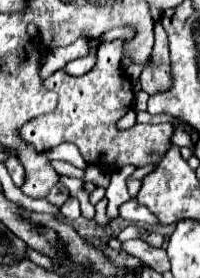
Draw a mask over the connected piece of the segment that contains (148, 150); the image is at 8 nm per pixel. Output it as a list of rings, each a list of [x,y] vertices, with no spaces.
[[[111,40],[101,44],[101,56],[97,56],[97,62],[93,70],[89,70],[83,76],[69,76],[63,70],[57,70],[49,78],[43,80],[44,87],[59,96],[59,104],[53,112],[33,118],[25,124],[25,130],[21,132],[25,142],[31,142],[39,152],[45,152],[61,142],[73,142],[87,164],[95,164],[101,168],[119,170],[125,164],[133,164],[137,168],[159,164],[159,160],[165,156],[165,152],[171,148],[171,136],[173,128],[163,128],[163,132],[151,132],[153,128],[145,130],[117,130],[117,120],[131,108],[133,94],[127,82],[127,76],[119,64],[123,58],[123,42]]]

